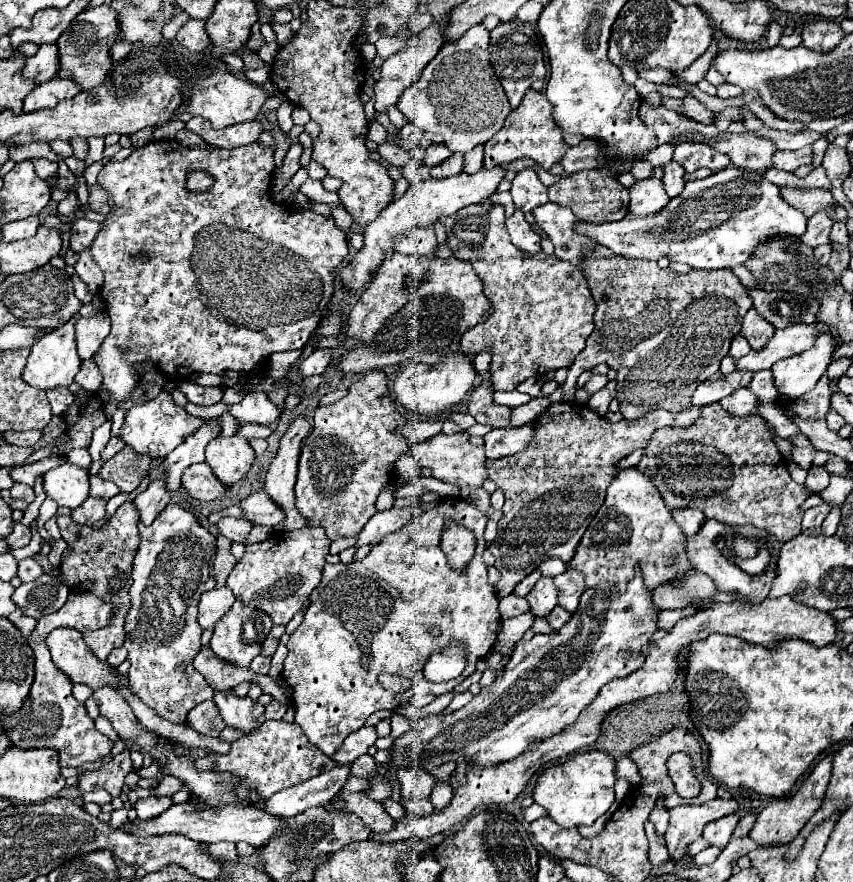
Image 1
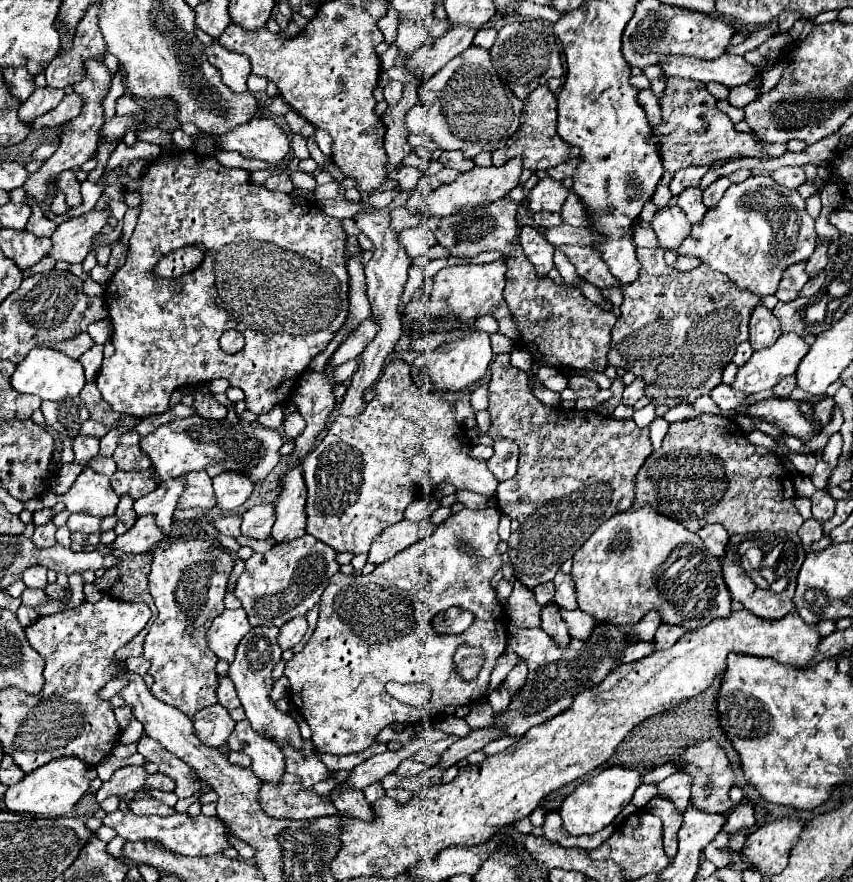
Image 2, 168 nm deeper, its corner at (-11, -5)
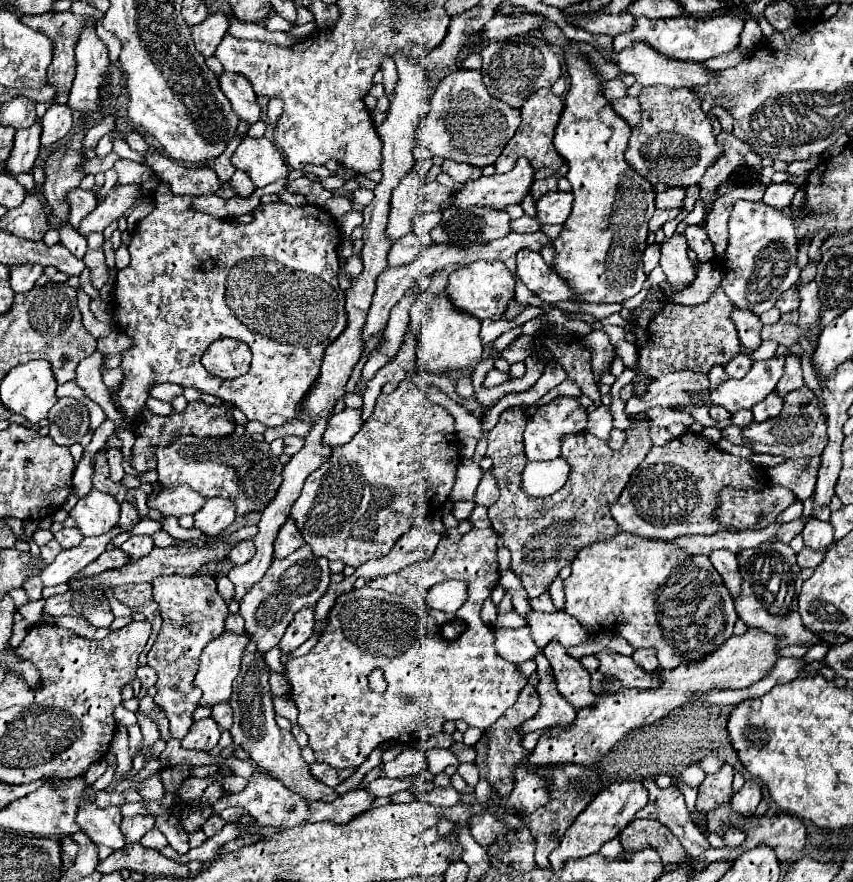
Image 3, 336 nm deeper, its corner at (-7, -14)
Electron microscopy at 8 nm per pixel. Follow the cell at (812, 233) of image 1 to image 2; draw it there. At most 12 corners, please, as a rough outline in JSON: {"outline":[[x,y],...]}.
{"outline":[[816,247],[806,269],[810,279],[818,277],[828,263],[828,247]]}

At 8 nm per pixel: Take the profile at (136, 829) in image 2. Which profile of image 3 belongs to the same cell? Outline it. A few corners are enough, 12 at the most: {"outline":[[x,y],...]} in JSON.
{"outline":[[84,804],[76,820],[94,844],[126,846],[116,806]]}

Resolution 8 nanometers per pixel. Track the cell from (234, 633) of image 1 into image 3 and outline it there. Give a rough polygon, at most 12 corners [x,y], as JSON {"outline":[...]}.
{"outline":[[244,654],[234,744],[306,802],[336,800],[274,720],[264,656]]}

